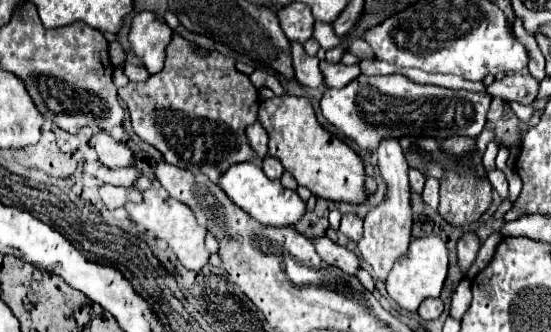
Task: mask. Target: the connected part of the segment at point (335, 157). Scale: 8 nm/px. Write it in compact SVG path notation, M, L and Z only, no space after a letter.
M288 94L274 96L260 104L258 120L264 122L270 136L268 154L276 156L284 168L292 172L300 186L306 186L312 194L332 202L362 204L368 198L364 188L366 172L362 158L346 142L320 126L308 98Z

